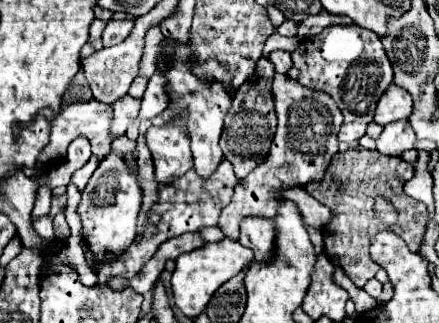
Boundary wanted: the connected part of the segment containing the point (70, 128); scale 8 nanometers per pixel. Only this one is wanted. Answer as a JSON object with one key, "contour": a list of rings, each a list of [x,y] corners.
{"contour":[[[97,99],[91,101],[83,101],[83,103],[71,103],[65,109],[61,109],[57,115],[53,111],[41,111],[43,117],[51,119],[51,139],[47,143],[47,147],[43,149],[43,155],[39,157],[39,163],[31,169],[31,171],[23,171],[27,177],[33,177],[37,173],[37,169],[59,163],[61,157],[67,157],[67,147],[75,137],[87,137],[91,147],[93,147],[93,155],[97,155],[99,159],[107,157],[111,153],[111,143],[115,139],[115,135],[111,133],[111,121],[113,121],[113,105],[107,107],[105,103],[99,103]]]}

